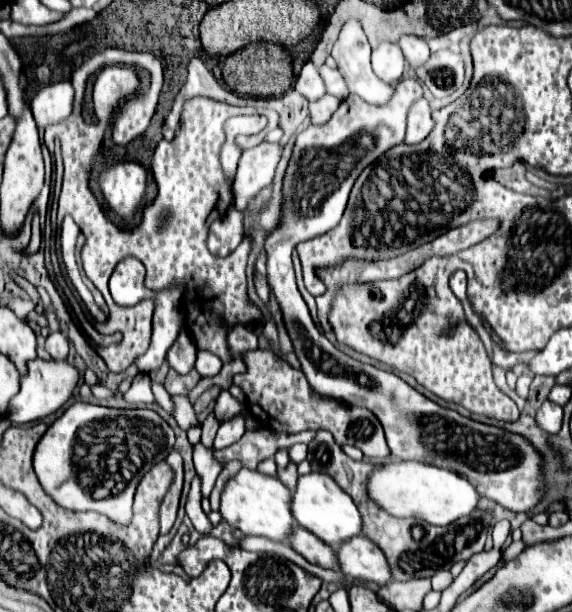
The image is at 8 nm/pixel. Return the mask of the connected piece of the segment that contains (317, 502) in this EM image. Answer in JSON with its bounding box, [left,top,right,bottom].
[292,474,362,548]

